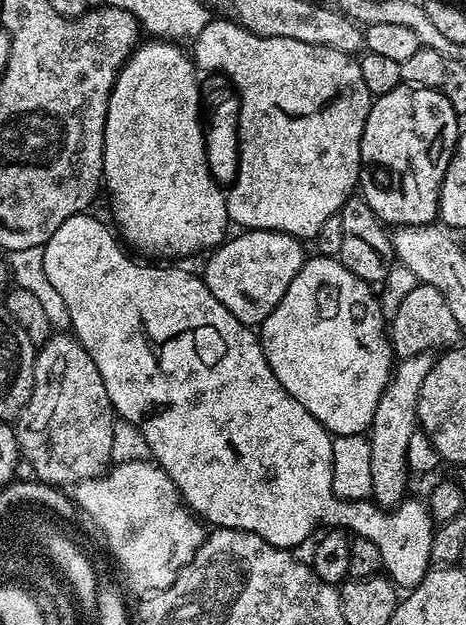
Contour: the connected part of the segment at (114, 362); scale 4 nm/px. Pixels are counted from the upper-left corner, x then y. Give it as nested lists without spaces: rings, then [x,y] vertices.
[[[83,212],[76,216],[68,216],[68,220],[64,220],[64,224],[60,224],[60,228],[56,228],[56,232],[52,232],[52,236],[43,246],[43,270],[46,276],[48,276],[49,283],[52,287],[59,292],[60,300],[66,314],[70,317],[69,329],[75,338],[78,339],[80,345],[83,346],[88,352],[88,356],[92,358],[96,369],[100,372],[100,376],[103,377],[104,388],[107,389],[108,400],[111,402],[115,415],[119,419],[122,418],[126,422],[131,422],[136,429],[142,433],[142,438],[146,441],[146,446],[151,450],[153,461],[157,462],[161,466],[162,471],[174,481],[179,492],[182,494],[182,500],[194,511],[195,515],[203,523],[209,524],[214,528],[221,528],[223,530],[247,530],[252,532],[256,536],[260,536],[264,540],[268,540],[268,544],[273,546],[279,546],[282,550],[290,550],[297,544],[298,538],[302,538],[306,534],[306,530],[310,530],[314,526],[314,522],[318,522],[321,518],[324,518],[324,498],[329,497],[332,492],[332,444],[334,438],[329,430],[324,429],[320,424],[320,420],[316,420],[316,416],[312,416],[312,412],[308,412],[308,408],[304,408],[304,404],[300,404],[300,400],[296,400],[291,396],[285,388],[280,384],[280,380],[276,380],[276,376],[272,372],[272,368],[268,364],[268,360],[264,356],[262,351],[262,343],[259,335],[255,333],[249,326],[245,326],[240,320],[236,320],[236,316],[232,316],[232,312],[228,312],[228,308],[224,308],[224,304],[220,304],[220,300],[216,300],[216,296],[212,296],[212,292],[208,292],[205,281],[201,277],[198,278],[194,274],[189,274],[186,270],[181,270],[178,266],[145,266],[142,262],[133,262],[124,251],[118,247],[119,239],[116,237],[115,231],[110,230],[101,222],[98,218],[93,218],[93,213]]]

